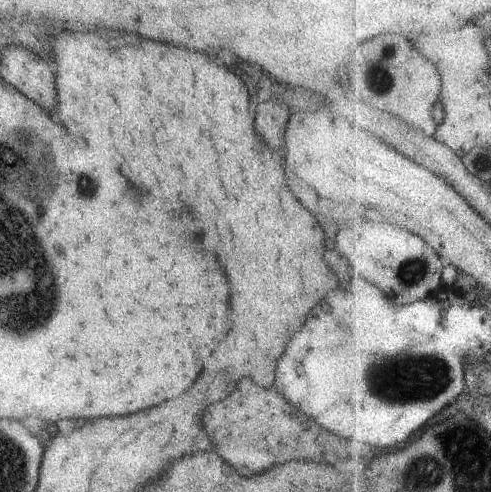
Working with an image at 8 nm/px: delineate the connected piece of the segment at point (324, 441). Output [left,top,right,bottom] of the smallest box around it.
[202,378,344,476]

